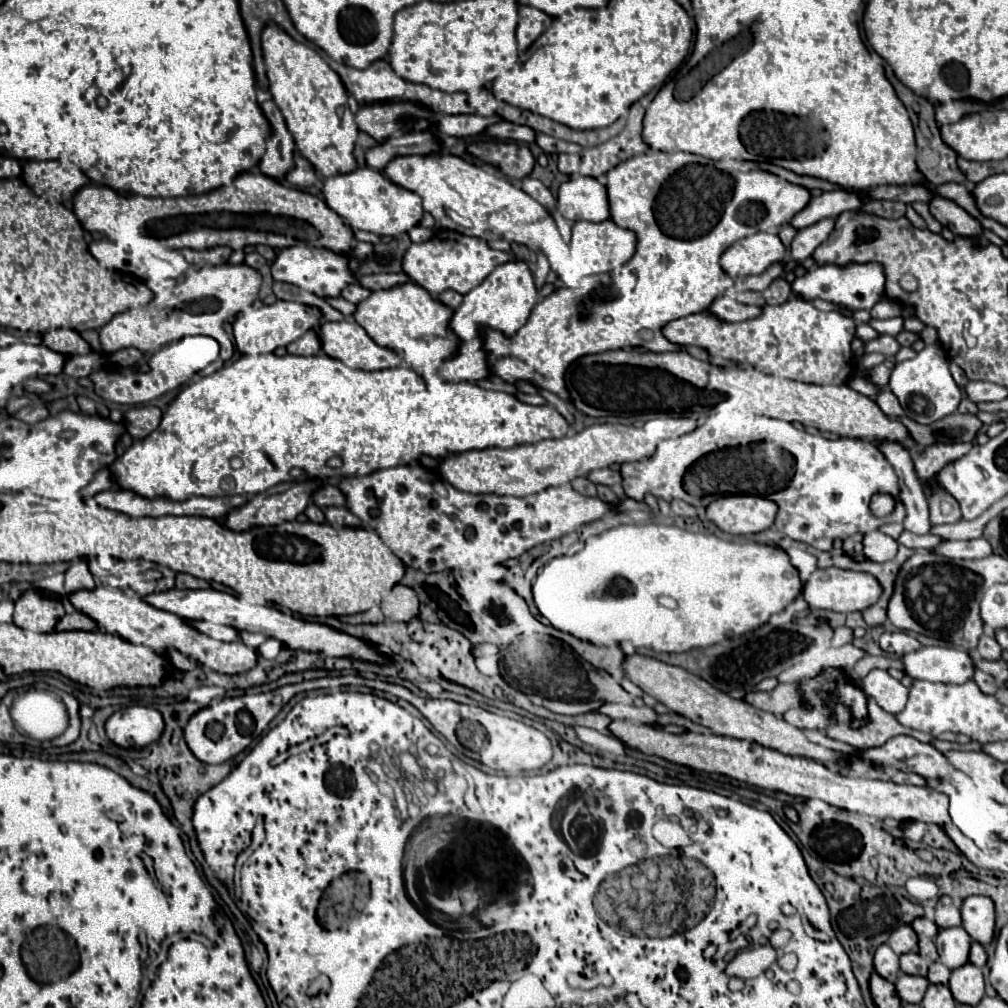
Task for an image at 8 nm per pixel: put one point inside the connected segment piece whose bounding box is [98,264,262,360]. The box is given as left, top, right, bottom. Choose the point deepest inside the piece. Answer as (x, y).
(201, 304)

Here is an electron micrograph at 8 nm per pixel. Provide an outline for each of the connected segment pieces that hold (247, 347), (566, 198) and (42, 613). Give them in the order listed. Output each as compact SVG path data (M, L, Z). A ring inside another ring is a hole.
M278 300L270 306L262 306L250 314L244 314L240 316L232 330L234 330L234 344L236 344L236 350L240 354L264 354L264 352L274 352L276 348L280 346L288 346L290 342L298 340L300 336L304 336L310 328L314 328L318 322L320 322L322 314L318 308L312 308L312 306L304 306L304 304L298 304L298 302L284 302L284 300Z
M590 176L566 180L558 188L558 210L566 220L602 222L610 218L606 188Z
M28 590L16 600L14 624L32 632L52 632L64 616L64 606L58 598L44 596L40 590Z

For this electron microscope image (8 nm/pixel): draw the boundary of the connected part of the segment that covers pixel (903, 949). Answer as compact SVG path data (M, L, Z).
M900 926L892 932L888 944L890 948L896 952L896 954L906 954L906 952L912 952L916 948L916 942L918 942L918 936L916 932L912 930L912 926Z

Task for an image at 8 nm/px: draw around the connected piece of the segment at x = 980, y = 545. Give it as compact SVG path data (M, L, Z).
M984 538L966 540L966 542L942 540L936 546L936 552L946 556L946 558L986 558L992 554L992 548Z

